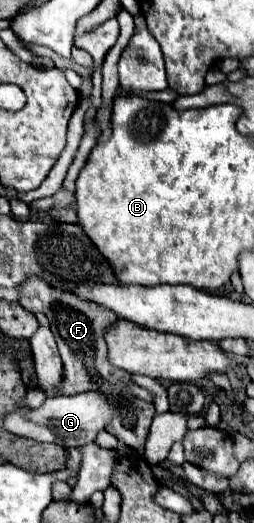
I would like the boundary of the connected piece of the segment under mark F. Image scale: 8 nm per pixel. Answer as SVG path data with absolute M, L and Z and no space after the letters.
M32 279L22 285L20 305L30 313L38 313L38 311L44 313L50 321L50 329L56 337L62 365L64 365L62 381L56 391L60 391L64 395L86 393L86 391L98 391L98 393L106 395L114 407L112 421L108 423L106 431L112 433L116 439L124 441L130 449L144 443L148 437L150 423L154 419L154 405L132 395L130 393L130 385L132 385L130 373L126 373L120 367L114 367L108 361L108 347L106 347L104 335L110 327L116 325L116 321L118 321L116 313L108 311L96 303L82 301L80 297L76 297L72 293L52 289L48 283L44 283L40 279Z

